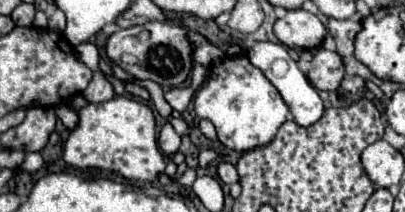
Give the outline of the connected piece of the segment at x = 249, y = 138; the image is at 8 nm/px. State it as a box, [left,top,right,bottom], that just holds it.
[194,56,288,152]

